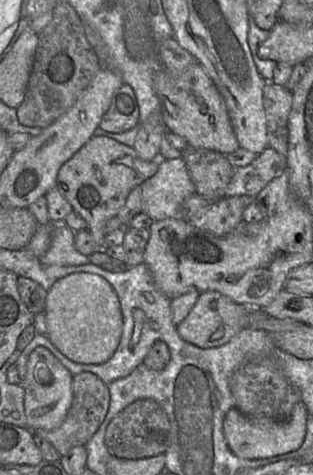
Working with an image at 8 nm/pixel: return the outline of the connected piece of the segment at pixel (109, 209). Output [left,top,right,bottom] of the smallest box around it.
[56,136,159,251]

